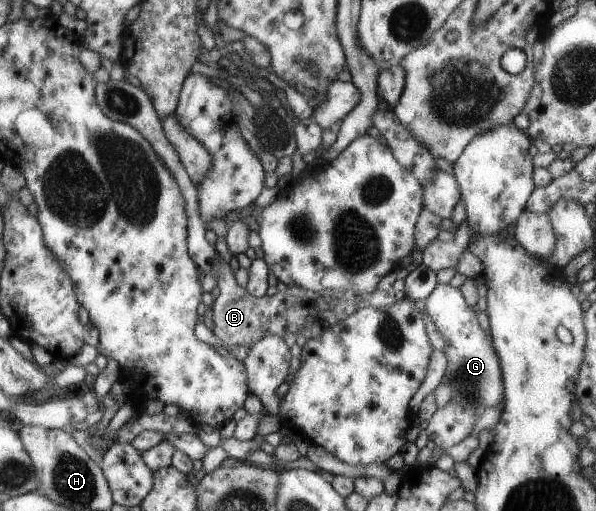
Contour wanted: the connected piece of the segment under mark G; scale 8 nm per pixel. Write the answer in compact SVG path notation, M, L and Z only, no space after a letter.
M438 284L424 302L425 312L434 322L438 333L450 343L444 351L448 358L445 373L452 375L450 381L455 385L450 402L476 404L477 415L480 417L486 407L500 403L505 395L501 365L488 345L486 333L480 327L476 317L477 308L470 307L461 289L450 284Z

